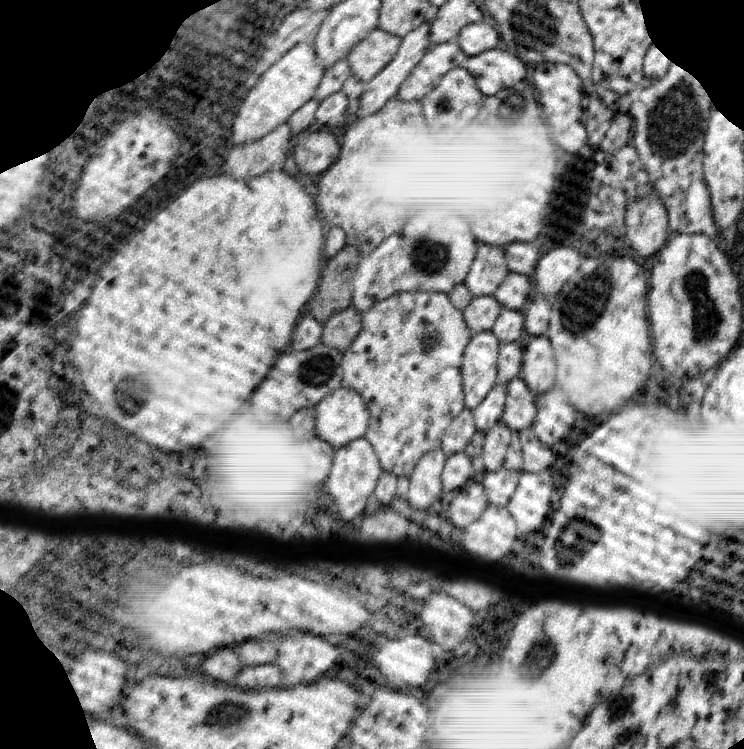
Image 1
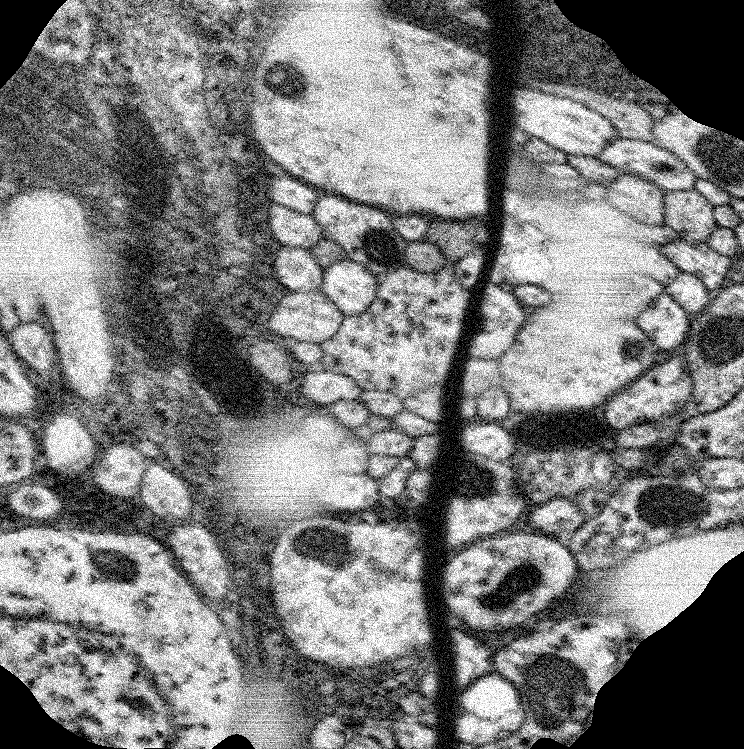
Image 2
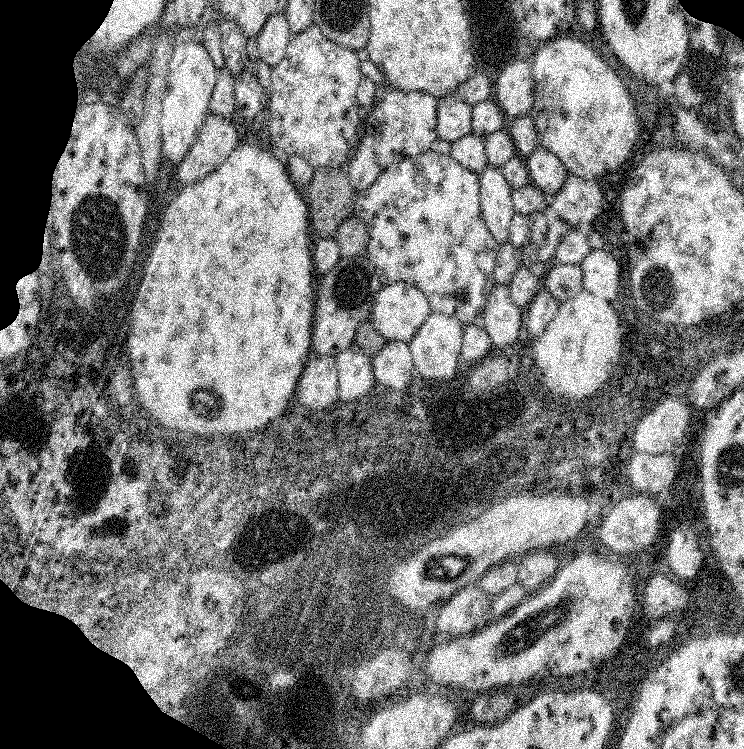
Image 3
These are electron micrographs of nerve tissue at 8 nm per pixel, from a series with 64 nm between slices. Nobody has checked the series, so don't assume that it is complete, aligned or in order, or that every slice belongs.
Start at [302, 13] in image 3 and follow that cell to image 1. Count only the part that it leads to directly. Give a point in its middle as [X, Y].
[438, 58]

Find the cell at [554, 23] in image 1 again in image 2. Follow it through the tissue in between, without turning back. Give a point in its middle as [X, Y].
[726, 353]

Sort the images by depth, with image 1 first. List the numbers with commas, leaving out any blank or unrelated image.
1, 2, 3

